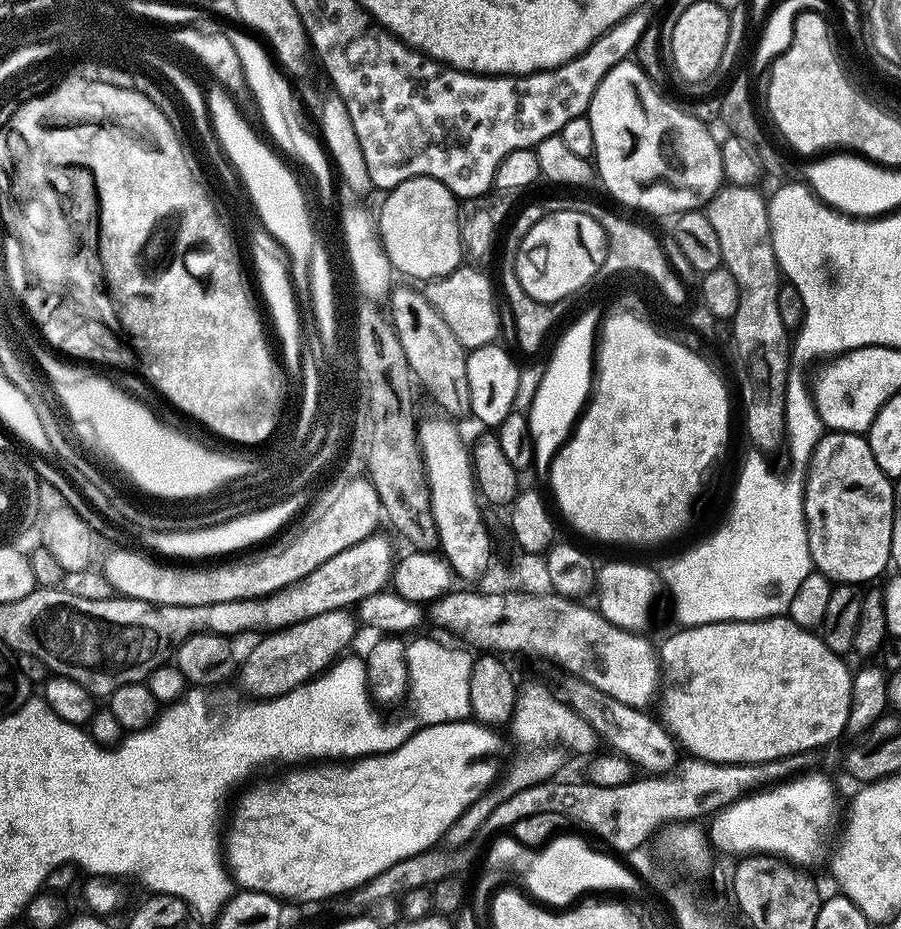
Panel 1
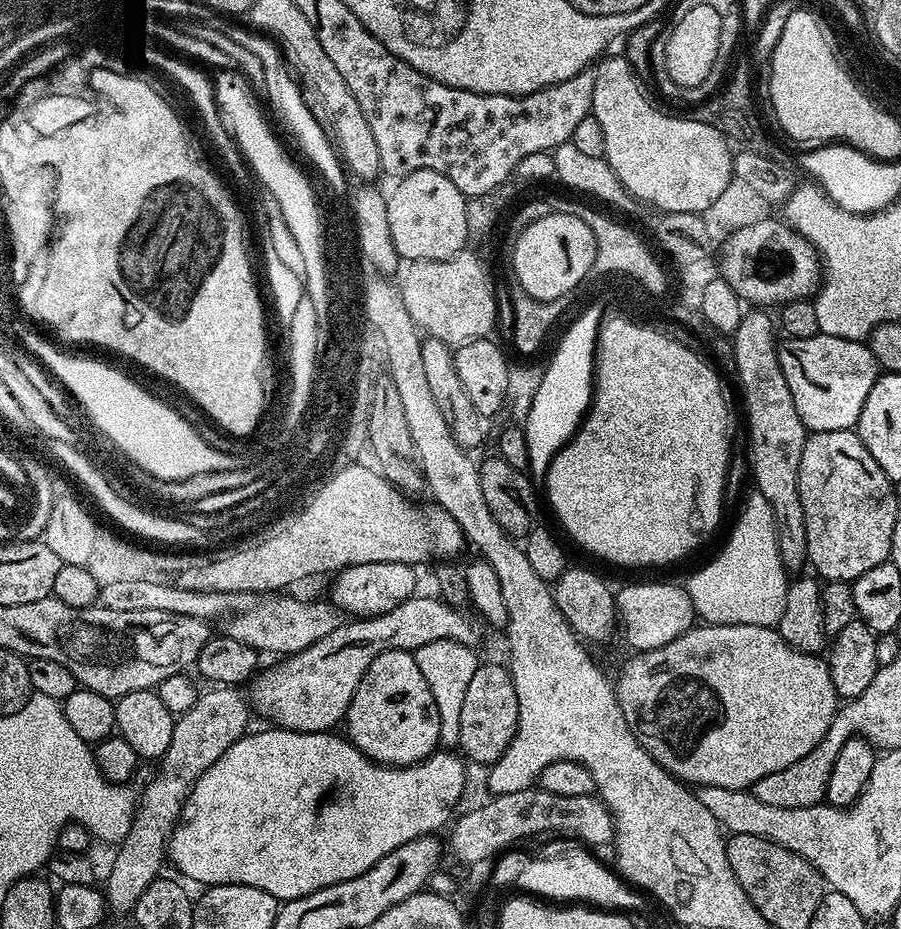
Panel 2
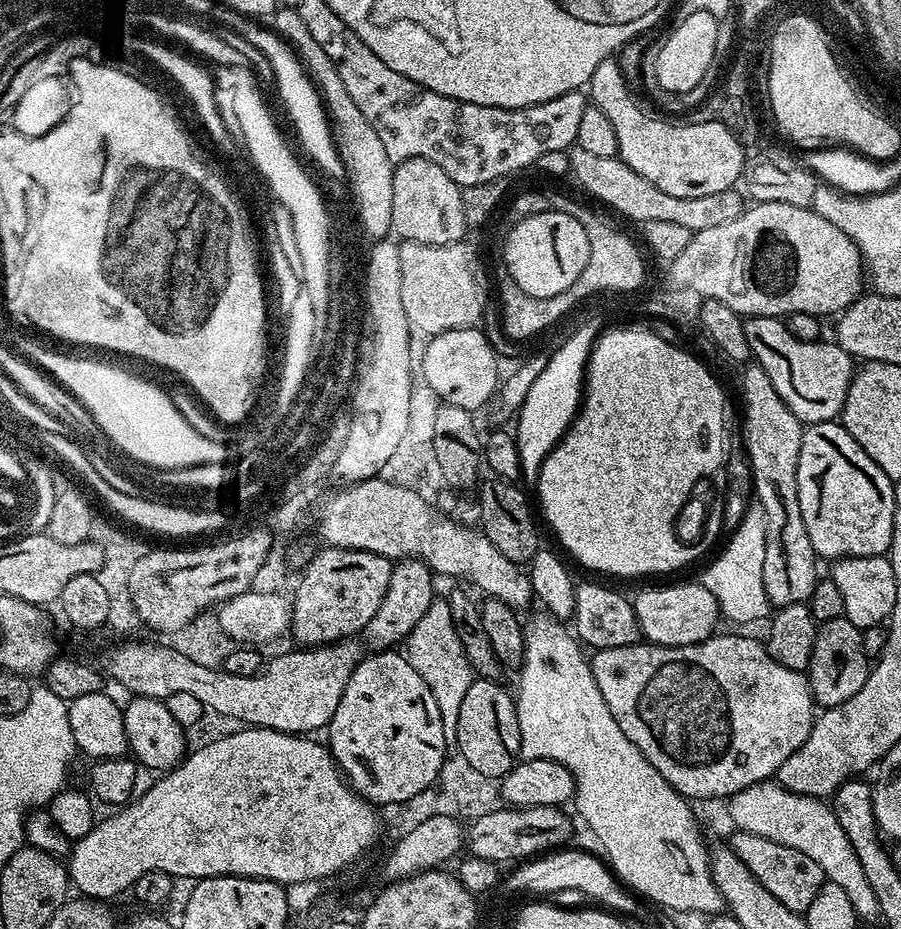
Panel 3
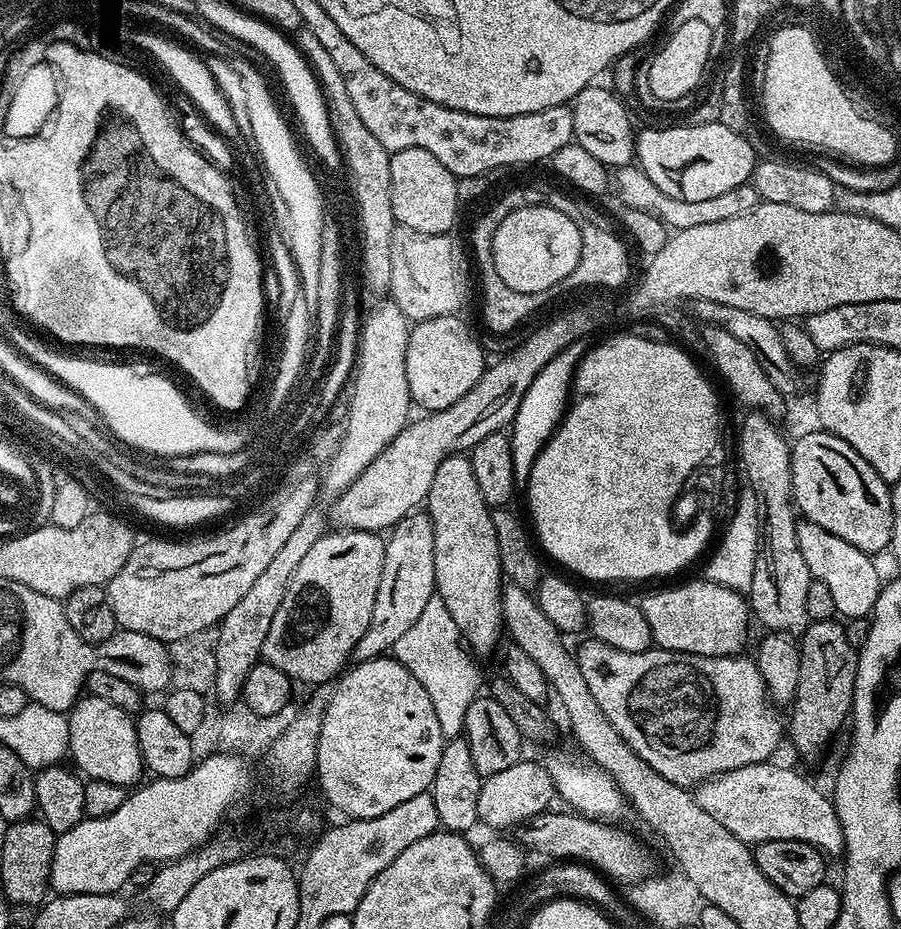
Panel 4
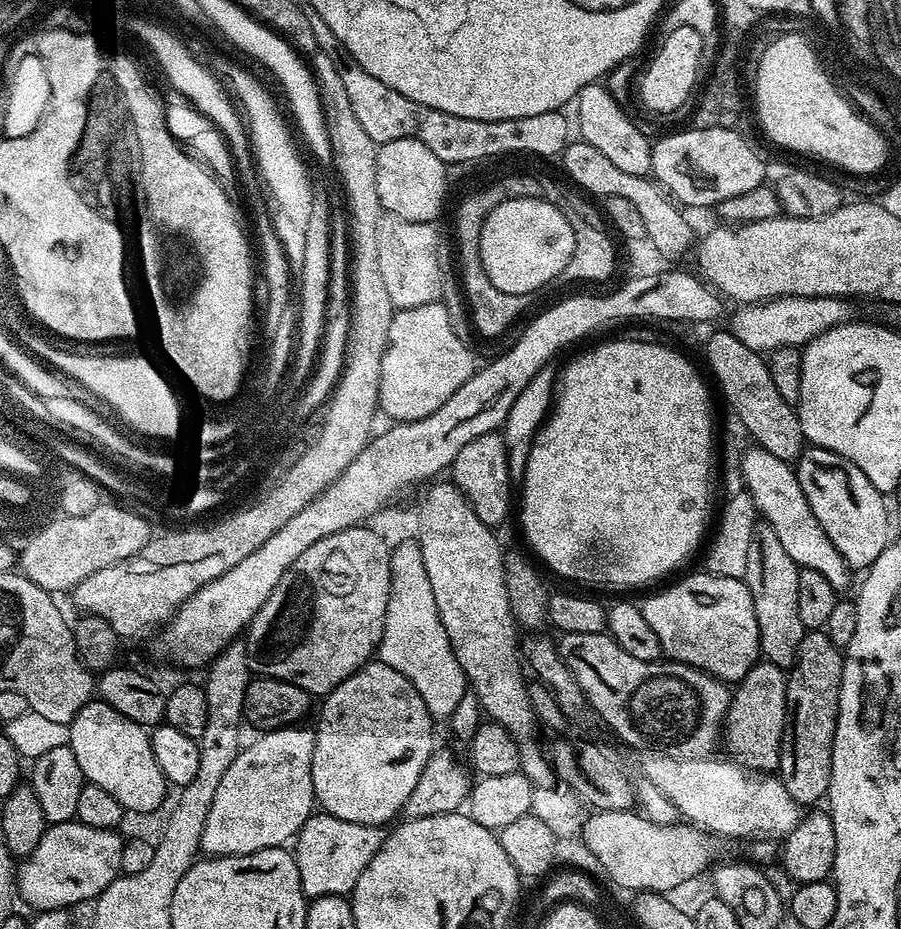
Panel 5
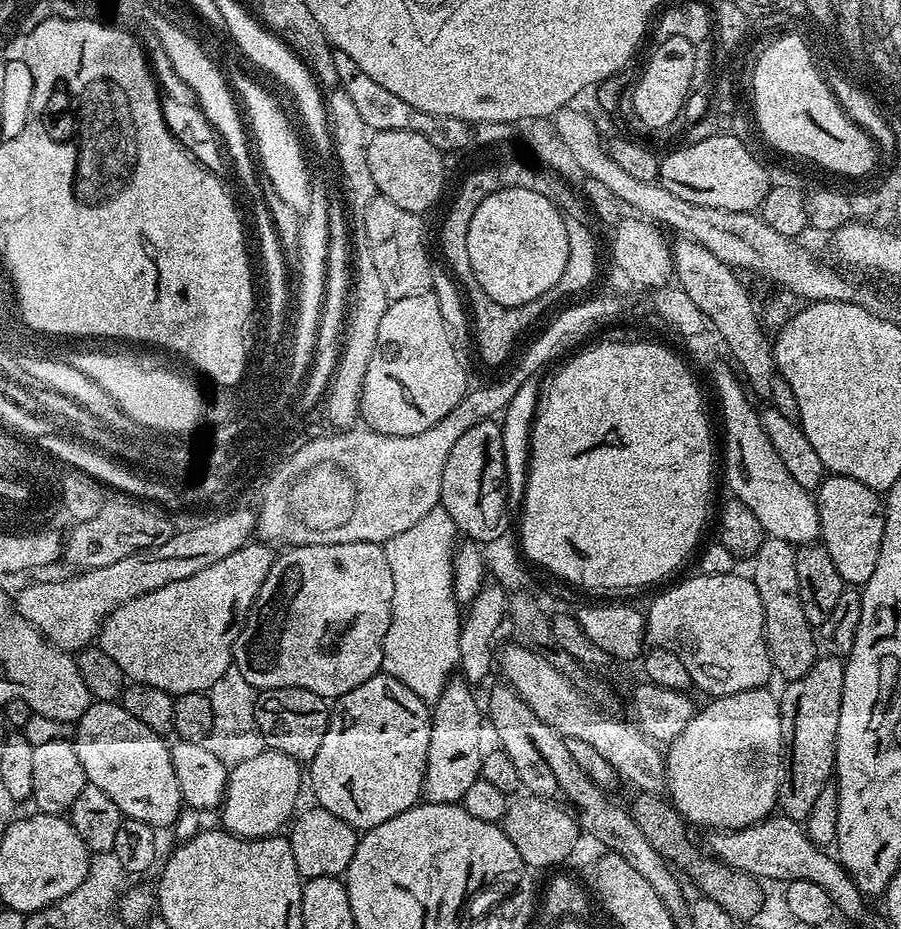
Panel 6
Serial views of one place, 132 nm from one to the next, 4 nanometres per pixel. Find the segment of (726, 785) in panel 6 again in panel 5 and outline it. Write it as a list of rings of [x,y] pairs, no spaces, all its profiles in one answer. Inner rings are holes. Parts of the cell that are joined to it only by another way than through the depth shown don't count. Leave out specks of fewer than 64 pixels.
[[[761,659],[735,685],[730,696],[728,716],[724,719],[722,740],[728,743],[729,757],[743,763],[744,767],[772,774],[780,766],[780,743],[784,741],[784,719],[786,718],[785,669]]]

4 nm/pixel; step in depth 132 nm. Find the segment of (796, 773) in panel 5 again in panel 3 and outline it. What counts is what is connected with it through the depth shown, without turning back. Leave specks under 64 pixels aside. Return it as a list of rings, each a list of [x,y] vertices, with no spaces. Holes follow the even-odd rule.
[[[846,618],[819,625],[814,638],[814,650],[806,669],[813,701],[821,709],[833,708],[858,694],[870,671],[870,658],[864,653],[862,631]]]

